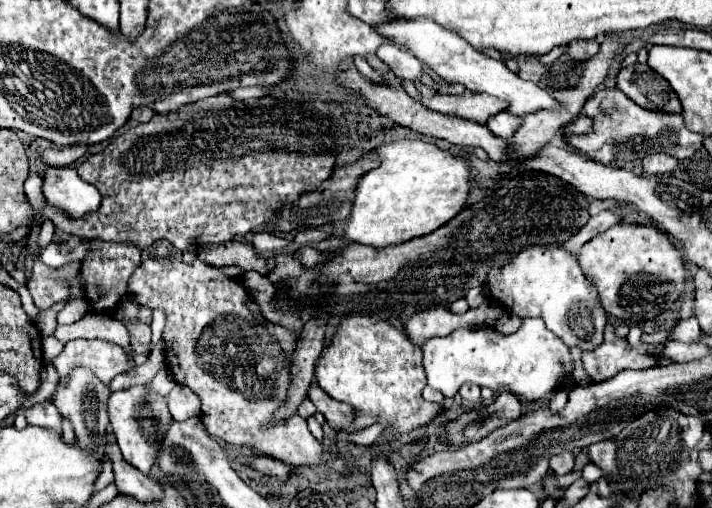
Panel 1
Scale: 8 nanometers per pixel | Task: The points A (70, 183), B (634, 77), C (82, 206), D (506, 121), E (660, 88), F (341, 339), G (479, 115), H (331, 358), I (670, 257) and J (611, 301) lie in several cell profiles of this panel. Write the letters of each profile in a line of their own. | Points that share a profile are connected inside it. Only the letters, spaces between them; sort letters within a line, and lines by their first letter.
A C
B E
D
F H
G
I J

